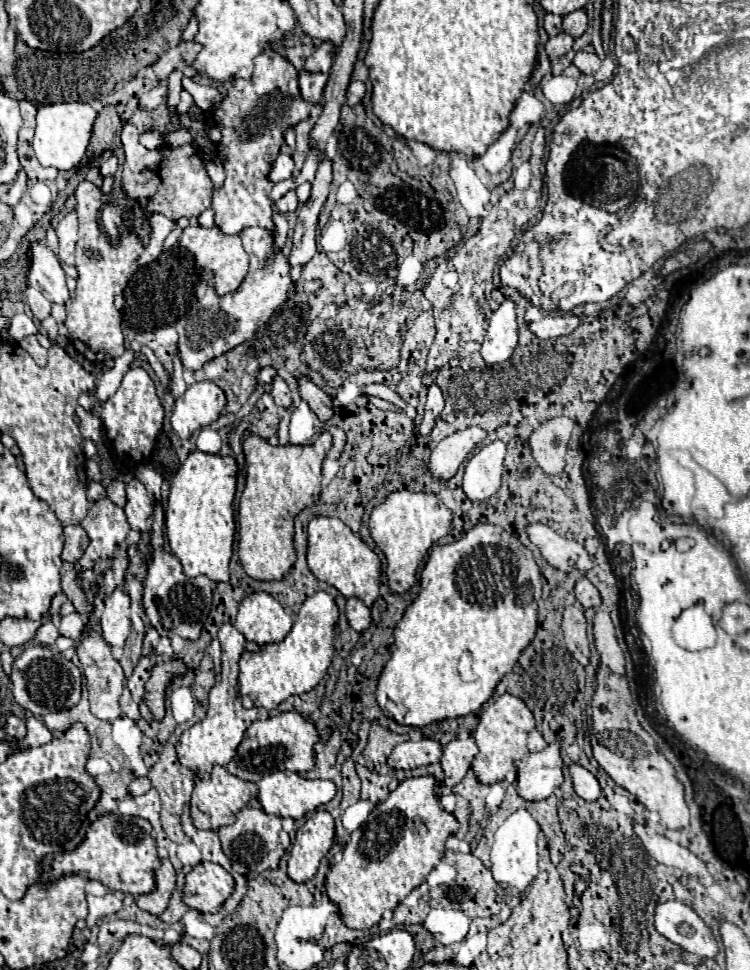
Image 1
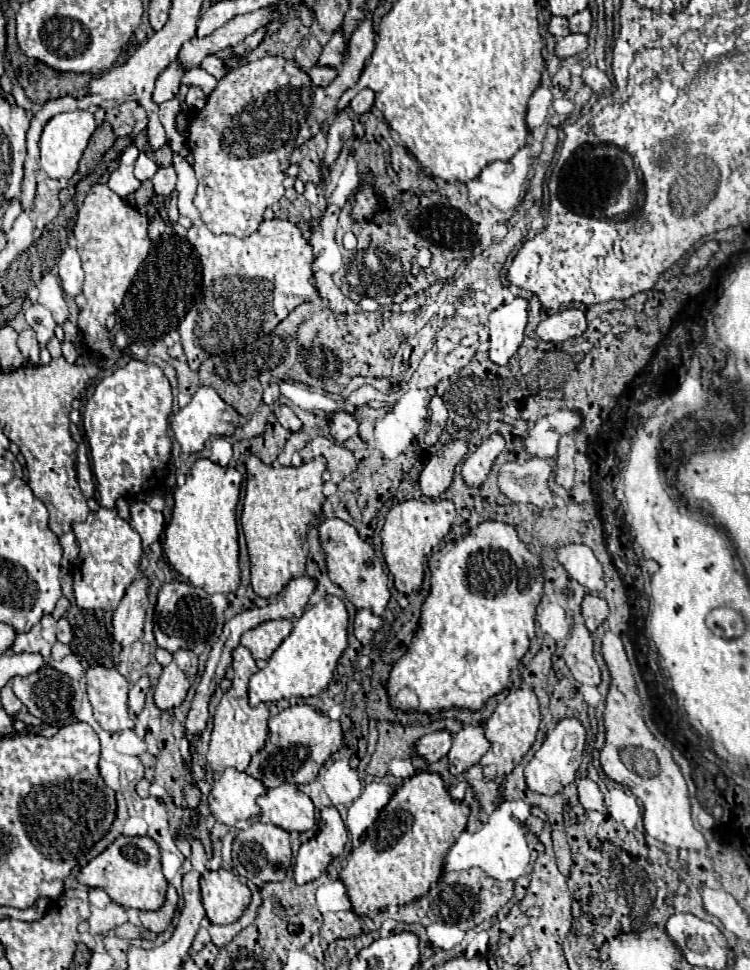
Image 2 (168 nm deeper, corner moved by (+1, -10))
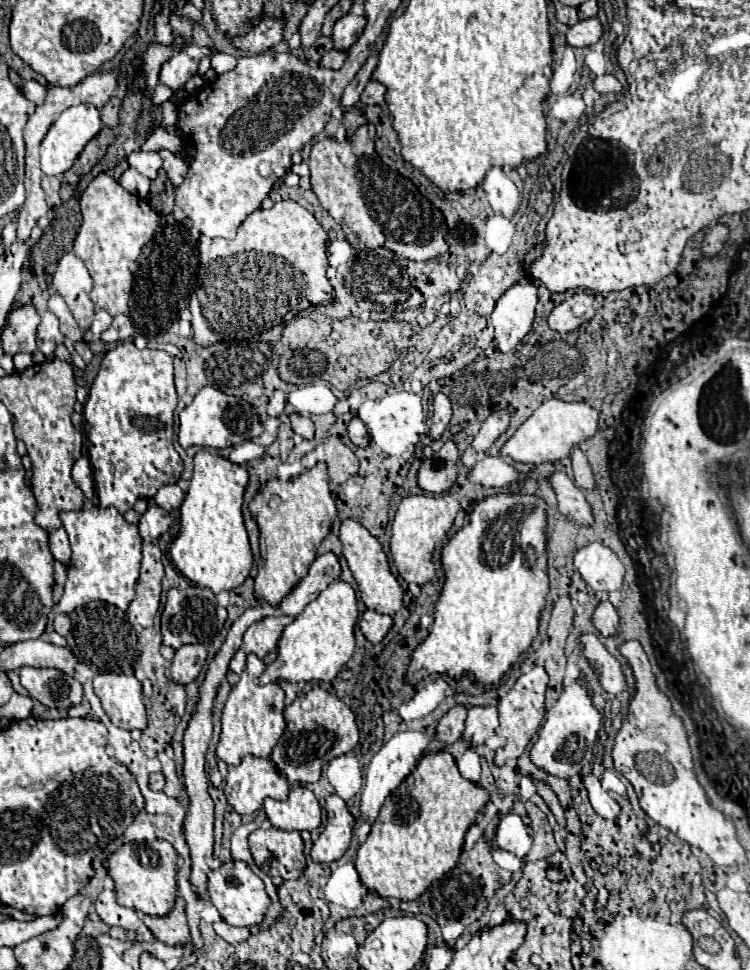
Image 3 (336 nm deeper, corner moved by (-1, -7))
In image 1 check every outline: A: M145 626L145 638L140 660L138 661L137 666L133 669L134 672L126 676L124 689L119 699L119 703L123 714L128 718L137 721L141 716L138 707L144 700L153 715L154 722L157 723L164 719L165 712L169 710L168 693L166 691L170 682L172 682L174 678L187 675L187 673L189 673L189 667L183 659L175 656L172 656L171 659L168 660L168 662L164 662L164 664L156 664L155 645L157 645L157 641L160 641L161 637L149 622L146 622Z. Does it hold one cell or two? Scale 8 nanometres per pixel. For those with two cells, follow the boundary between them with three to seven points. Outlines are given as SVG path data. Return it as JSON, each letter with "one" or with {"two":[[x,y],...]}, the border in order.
{"A":{"two":[[156,664],[151,669],[144,684],[143,699]]}}

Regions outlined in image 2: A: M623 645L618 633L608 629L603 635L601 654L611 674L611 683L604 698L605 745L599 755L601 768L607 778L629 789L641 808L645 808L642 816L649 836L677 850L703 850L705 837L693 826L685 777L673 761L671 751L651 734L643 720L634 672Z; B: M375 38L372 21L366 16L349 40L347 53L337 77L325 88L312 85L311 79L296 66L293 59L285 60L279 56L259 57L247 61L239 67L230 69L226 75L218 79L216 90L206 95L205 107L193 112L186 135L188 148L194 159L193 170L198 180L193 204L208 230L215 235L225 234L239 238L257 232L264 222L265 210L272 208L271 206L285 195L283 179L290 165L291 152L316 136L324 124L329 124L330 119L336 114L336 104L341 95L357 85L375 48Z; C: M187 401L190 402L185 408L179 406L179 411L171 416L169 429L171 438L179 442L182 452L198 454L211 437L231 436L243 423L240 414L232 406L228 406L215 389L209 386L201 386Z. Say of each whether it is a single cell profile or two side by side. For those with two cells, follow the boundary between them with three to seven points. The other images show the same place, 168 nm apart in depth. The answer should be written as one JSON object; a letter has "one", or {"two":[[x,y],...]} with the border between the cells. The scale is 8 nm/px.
{"A":"one","B":"one","C":"one"}

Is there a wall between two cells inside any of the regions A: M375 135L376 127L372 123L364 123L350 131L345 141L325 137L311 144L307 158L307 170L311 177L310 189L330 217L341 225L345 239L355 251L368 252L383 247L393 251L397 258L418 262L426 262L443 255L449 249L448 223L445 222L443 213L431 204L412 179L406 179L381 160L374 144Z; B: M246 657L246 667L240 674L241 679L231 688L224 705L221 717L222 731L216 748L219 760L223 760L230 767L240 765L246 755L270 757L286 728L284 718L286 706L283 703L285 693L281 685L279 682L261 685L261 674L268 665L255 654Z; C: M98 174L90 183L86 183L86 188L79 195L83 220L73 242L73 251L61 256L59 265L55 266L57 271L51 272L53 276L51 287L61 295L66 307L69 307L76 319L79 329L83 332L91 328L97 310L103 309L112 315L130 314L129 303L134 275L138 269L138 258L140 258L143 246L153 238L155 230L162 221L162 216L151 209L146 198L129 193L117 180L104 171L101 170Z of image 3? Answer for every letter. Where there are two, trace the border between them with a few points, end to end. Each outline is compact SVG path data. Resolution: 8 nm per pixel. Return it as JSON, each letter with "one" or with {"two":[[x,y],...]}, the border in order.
{"A":"one","B":"one","C":{"two":[[73,250],[93,281],[89,296],[97,309]]}}

